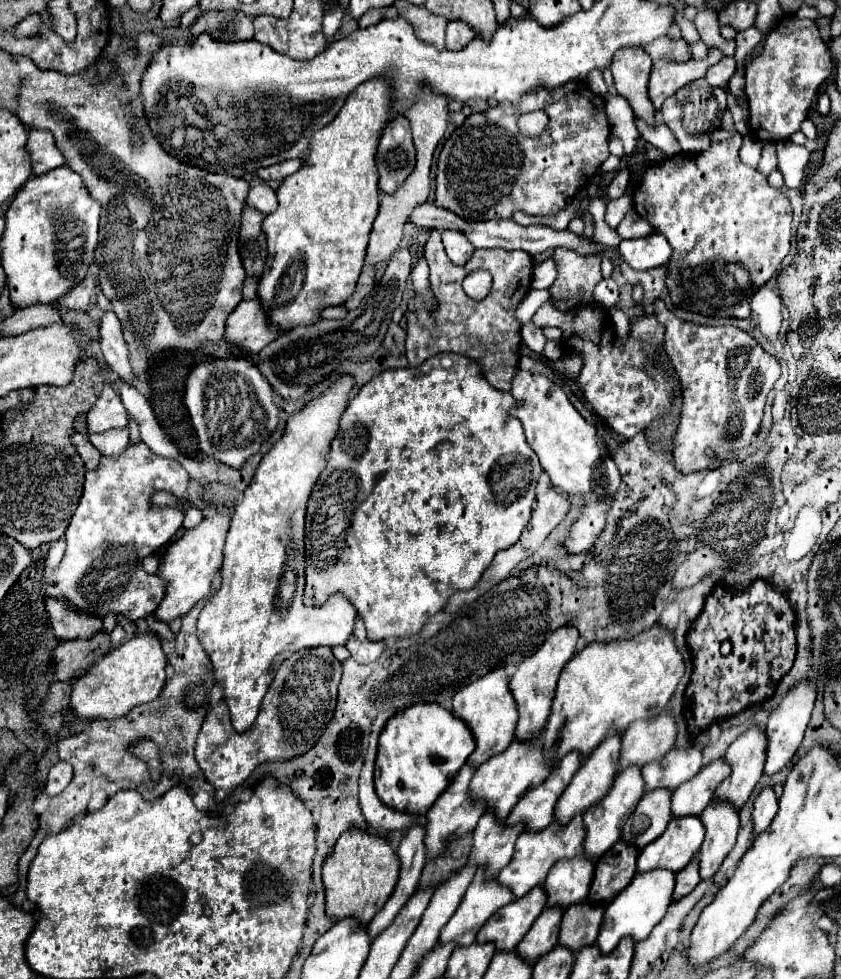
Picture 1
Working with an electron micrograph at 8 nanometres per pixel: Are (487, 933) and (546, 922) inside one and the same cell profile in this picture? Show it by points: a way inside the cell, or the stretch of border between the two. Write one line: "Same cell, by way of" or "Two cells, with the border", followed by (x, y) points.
Two cells, with the border (516, 949), (546, 906)

